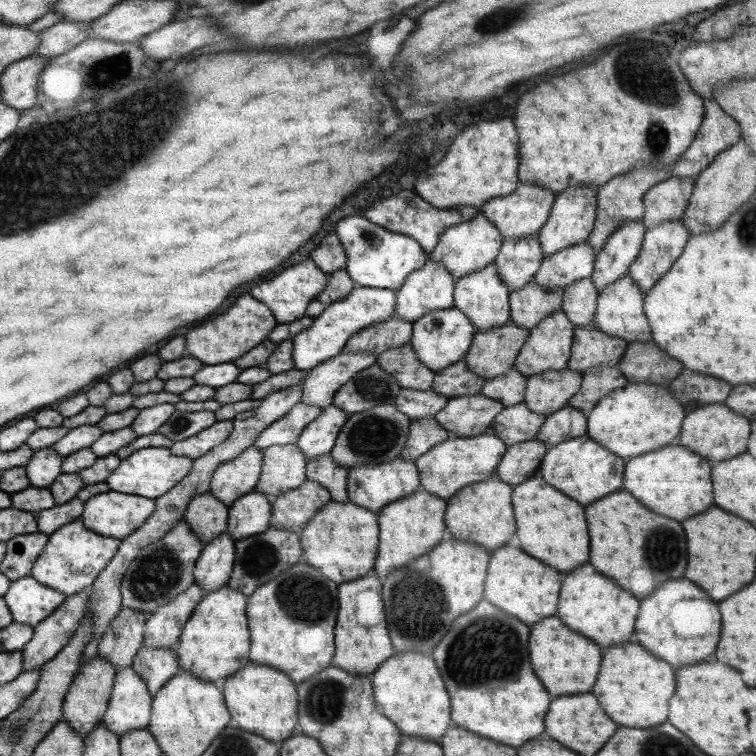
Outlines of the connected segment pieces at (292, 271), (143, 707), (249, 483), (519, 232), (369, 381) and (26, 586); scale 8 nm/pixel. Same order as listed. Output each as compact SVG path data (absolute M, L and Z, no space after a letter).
M305 258L303 262L290 265L271 280L257 284L255 288L249 290L249 294L271 310L276 323L285 324L305 316L309 301L323 291L325 283L327 283L327 275L323 274L310 258Z
M130 666L119 669L101 725L117 738L131 730L145 729L150 720L151 699L143 679Z
M251 445L232 460L227 460L215 468L208 491L228 507L235 499L256 486L261 466L262 450Z
M518 182L517 187L511 194L486 200L479 208L481 213L487 217L487 220L495 225L502 239L515 239L538 233L543 223L547 221L555 195L553 191Z
M373 363L337 389L332 405L348 415L379 405L393 405L400 386L391 376Z
M31 576L13 580L7 593L2 596L15 624L33 628L65 600L66 596L62 593L36 581Z

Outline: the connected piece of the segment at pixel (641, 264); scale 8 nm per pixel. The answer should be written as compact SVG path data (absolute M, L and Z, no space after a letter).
M681 219L663 221L645 229L639 254L629 264L626 273L641 293L649 292L671 268L689 237Z

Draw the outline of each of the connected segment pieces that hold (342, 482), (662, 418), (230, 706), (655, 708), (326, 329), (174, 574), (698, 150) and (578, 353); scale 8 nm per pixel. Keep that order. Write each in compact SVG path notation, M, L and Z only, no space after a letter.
M329 454L306 462L306 479L327 489L331 501L349 502L346 487L347 474L348 470L339 467Z
M628 383L607 393L586 417L587 437L623 460L675 443L686 414L665 384Z
M249 662L219 686L227 712L241 730L277 742L277 745L291 736L297 722L297 691L296 685L283 672Z
M629 640L605 650L591 694L599 700L601 708L615 724L629 728L649 728L665 722L667 700L673 696L673 690L675 678L671 666L651 656L639 643Z
M354 284L346 297L328 304L323 312L313 319L309 328L291 338L293 342L293 369L308 371L316 364L339 354L353 333L375 323L383 323L385 319L391 317L394 314L395 301L395 291L384 288L367 288Z
M185 521L172 526L159 541L139 550L126 568L120 583L121 606L131 607L147 616L160 606L173 600L179 593L194 584L193 568L204 547Z
M705 99L704 117L695 137L673 163L672 177L691 177L699 174L720 152L740 140L739 125L723 112L713 99Z
M593 324L575 325L566 368L583 374L591 367L618 365L627 345L623 339L604 335Z

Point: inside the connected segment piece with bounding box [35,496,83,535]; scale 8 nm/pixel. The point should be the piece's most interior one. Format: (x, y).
(47, 521)

